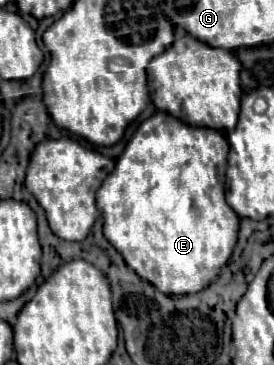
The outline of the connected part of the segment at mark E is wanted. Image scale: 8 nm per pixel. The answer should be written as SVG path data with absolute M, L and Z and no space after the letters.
M158 110L138 126L124 152L118 156L116 168L96 192L96 206L104 218L104 236L108 242L140 278L148 280L164 294L194 294L206 288L232 256L240 220L224 198L228 148L228 140L220 130L190 126Z

